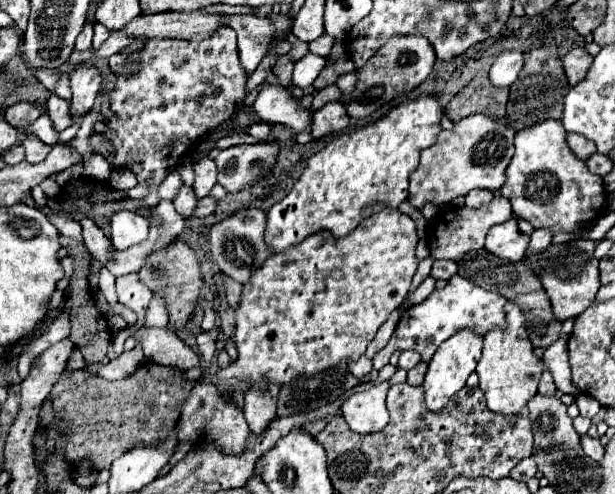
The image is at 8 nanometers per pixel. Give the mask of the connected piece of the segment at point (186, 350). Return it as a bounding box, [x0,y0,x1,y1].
[113,327,199,369]

